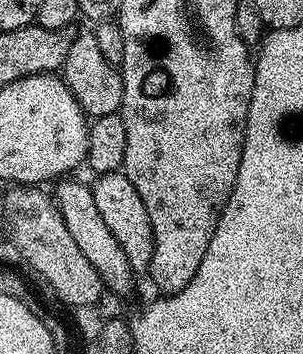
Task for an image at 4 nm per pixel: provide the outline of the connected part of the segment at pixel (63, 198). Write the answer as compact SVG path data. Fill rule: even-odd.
M62 181L57 184L57 187L59 187L56 202L60 217L64 217L64 225L68 229L68 233L72 233L72 241L76 241L76 246L80 248L80 253L84 253L84 257L91 263L92 268L96 269L96 273L102 278L107 292L115 291L118 295L128 294L134 287L136 273L132 269L128 257L124 257L124 249L120 249L120 241L116 241L116 237L112 237L112 229L108 229L108 225L104 225L104 217L100 217L100 212L96 209L96 197L93 190L87 184L85 187L82 183L66 182L70 181Z

